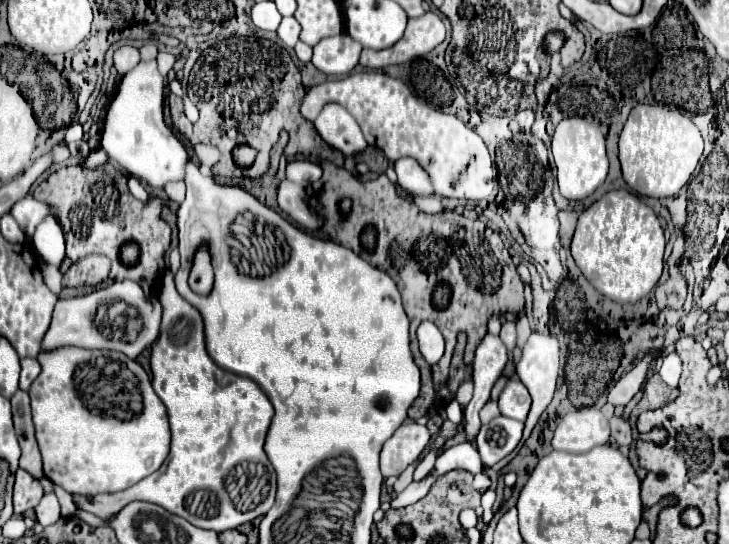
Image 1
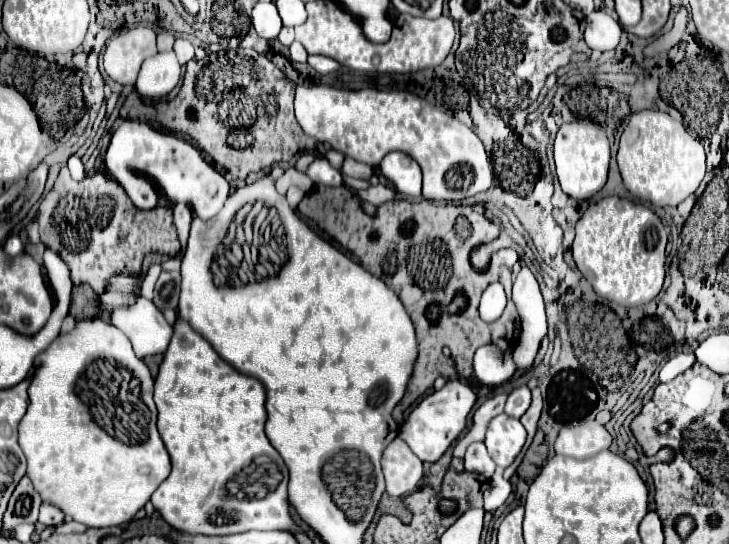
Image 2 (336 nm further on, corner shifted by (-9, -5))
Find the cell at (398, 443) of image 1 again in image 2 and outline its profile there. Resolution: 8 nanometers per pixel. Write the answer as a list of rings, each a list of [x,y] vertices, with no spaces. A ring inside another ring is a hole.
[[[449,380],[445,388],[435,390],[433,394],[425,396],[409,414],[409,418],[403,422],[399,436],[401,440],[421,458],[423,462],[437,462],[445,450],[451,446],[451,442],[463,432],[467,424],[467,414],[471,412],[473,404],[477,400],[477,394],[469,382],[461,380]]]

